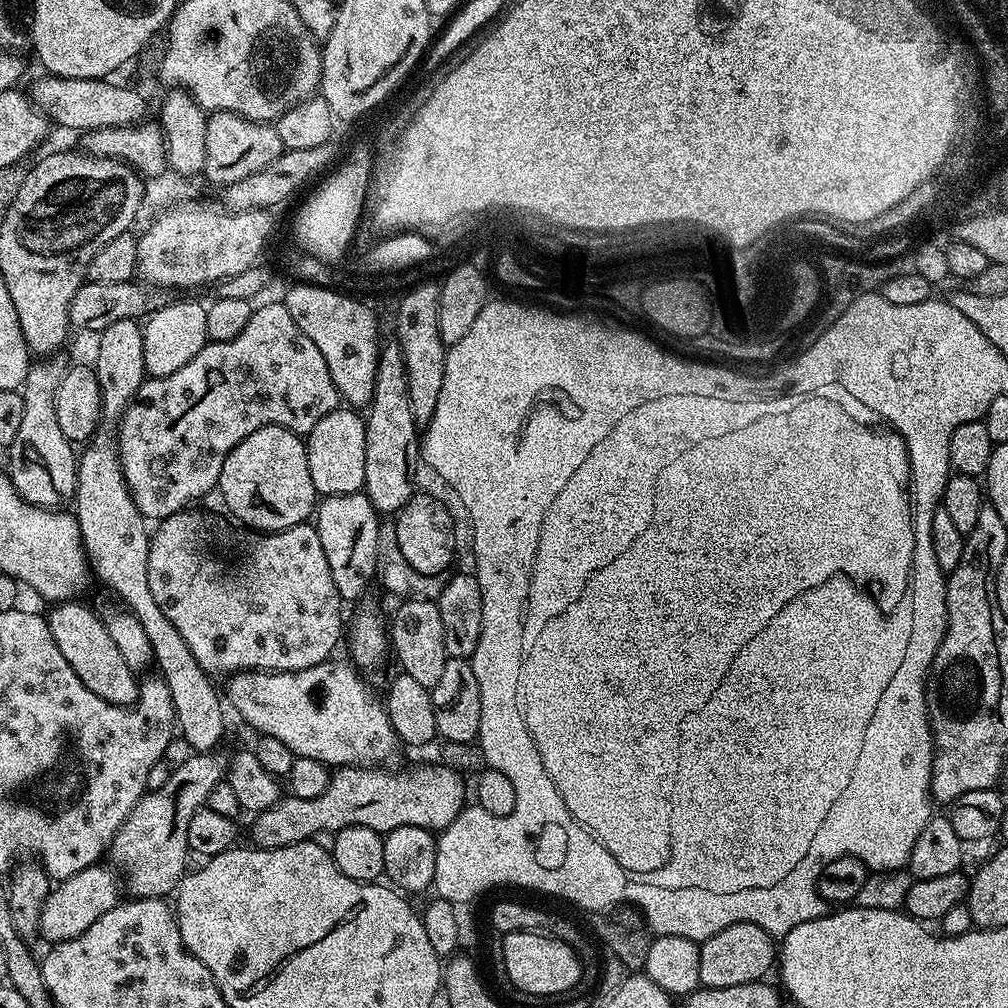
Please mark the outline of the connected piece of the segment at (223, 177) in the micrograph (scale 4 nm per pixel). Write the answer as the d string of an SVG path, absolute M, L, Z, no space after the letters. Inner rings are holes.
M212 118L206 126L206 162L203 175L209 176L217 186L233 184L274 162L285 150L282 138L278 138L271 123L243 118Z

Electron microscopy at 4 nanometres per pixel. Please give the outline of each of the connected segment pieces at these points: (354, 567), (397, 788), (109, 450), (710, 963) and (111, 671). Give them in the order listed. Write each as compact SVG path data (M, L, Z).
M362 490L354 494L326 496L317 503L314 526L322 542L322 551L326 553L326 562L330 562L330 574L334 577L334 586L338 586L341 601L358 599L374 584L381 523L376 507Z
M443 763L424 764L421 768L412 768L409 772L387 772L384 766L340 766L329 775L328 785L318 798L298 798L289 795L282 798L265 812L255 813L252 824L251 843L258 848L281 848L287 844L301 844L310 840L316 830L341 832L350 826L366 826L370 830L386 834L398 830L398 826L422 826L436 834L450 825L457 823L465 811L464 780L461 773L453 768L444 767Z
M97 431L83 449L85 452L81 451L78 456L74 515L80 527L84 554L95 579L97 576L118 599L124 600L120 601L123 607L142 622L142 630L152 643L155 663L160 663L159 675L172 691L174 724L184 744L192 748L193 753L208 754L224 736L225 705L221 693L219 696L212 685L213 677L198 666L194 654L190 654L190 646L186 646L186 638L182 638L174 622L158 610L158 602L154 602L154 594L150 594L150 582L146 578L150 528L128 489L115 435L104 431Z
M735 923L701 943L699 978L703 987L725 989L726 986L750 984L760 979L776 962L776 942L768 932L754 923Z
M60 602L55 605L52 613L47 613L46 619L50 626L50 634L54 642L58 642L58 650L62 650L62 658L70 662L74 674L82 678L82 686L98 698L102 698L111 704L122 704L125 706L135 705L139 694L140 684L137 673L126 666L122 659L122 653L118 646L114 646L114 638L106 630L103 619L96 616L81 602Z

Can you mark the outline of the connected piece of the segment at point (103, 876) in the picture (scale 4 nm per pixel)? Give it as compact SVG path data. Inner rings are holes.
M103 863L91 864L86 870L59 881L49 891L40 915L39 935L41 937L45 936L48 942L78 938L82 930L90 930L90 926L94 926L94 922L98 922L102 914L106 914L113 906L121 903L121 877L111 867L108 867L109 869L104 867Z

